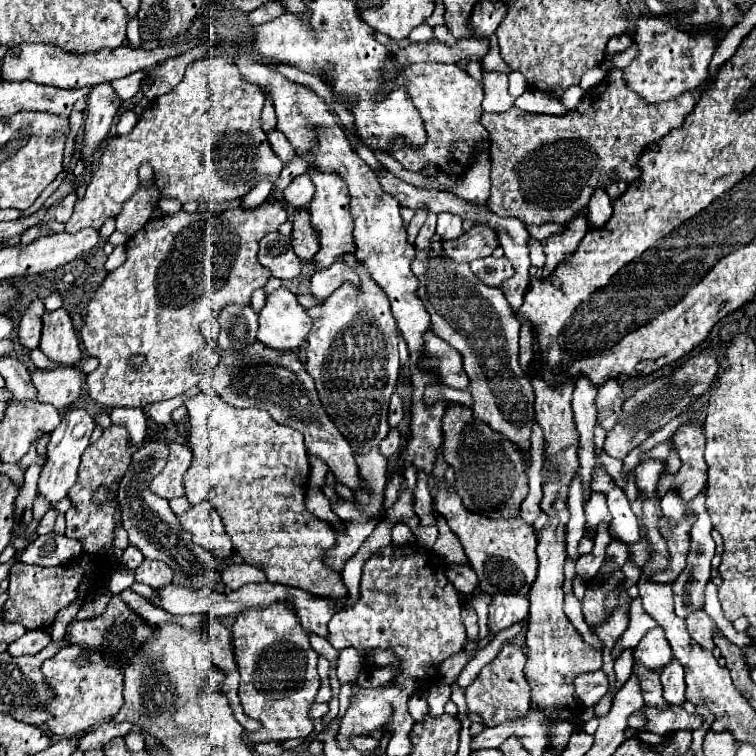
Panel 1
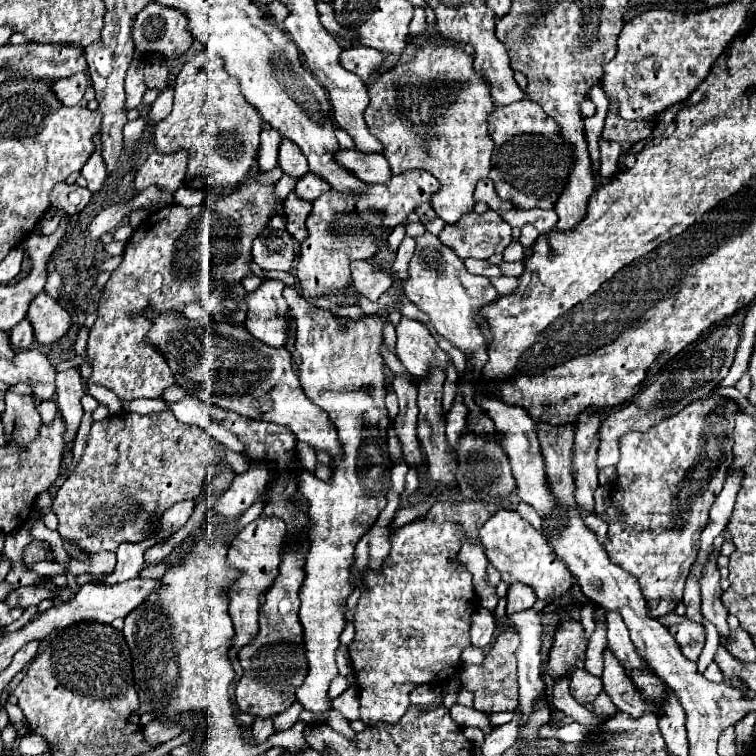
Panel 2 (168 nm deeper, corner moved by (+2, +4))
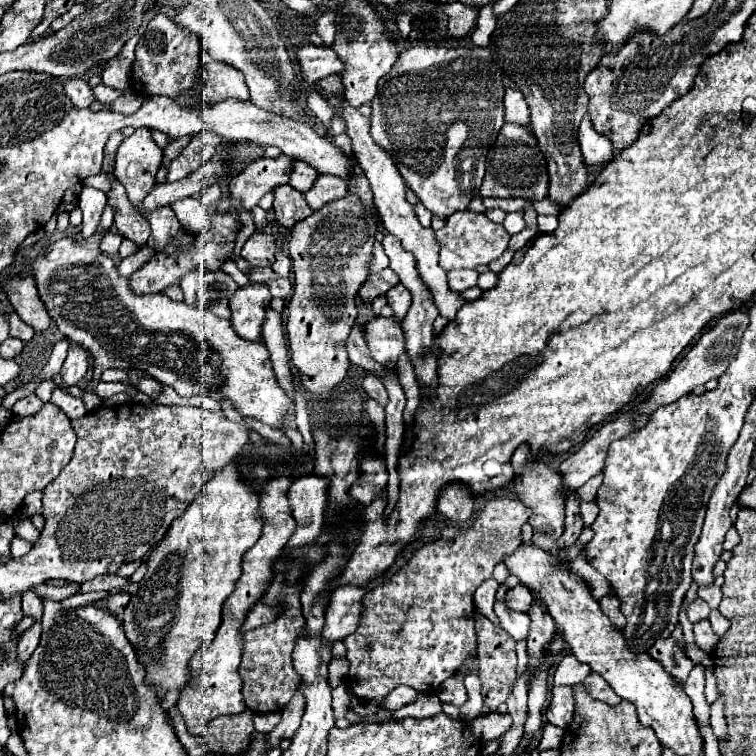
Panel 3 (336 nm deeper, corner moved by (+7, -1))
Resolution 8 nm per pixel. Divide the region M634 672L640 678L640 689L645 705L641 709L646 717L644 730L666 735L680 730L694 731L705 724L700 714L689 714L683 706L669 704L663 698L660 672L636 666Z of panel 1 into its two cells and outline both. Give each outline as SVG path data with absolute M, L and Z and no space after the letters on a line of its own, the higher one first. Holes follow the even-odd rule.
M634 667L634 672L640 678L640 689L644 700L644 705L655 707L657 710L667 710L671 708L665 698L663 698L663 688L660 680L660 672L648 670L645 667Z
M672 705L667 710L644 706L641 710L646 717L643 729L658 735L666 735L680 730L694 731L705 724L700 714L689 714L681 705Z

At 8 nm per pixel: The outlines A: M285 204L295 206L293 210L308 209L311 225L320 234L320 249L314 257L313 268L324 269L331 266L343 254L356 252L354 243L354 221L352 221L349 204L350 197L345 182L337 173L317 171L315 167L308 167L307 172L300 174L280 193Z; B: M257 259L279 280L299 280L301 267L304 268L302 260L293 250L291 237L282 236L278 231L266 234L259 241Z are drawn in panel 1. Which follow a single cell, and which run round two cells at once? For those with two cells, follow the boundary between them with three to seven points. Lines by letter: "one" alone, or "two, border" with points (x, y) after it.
A: two, border (307, 172), (314, 186), (312, 197), (307, 204), (308, 208)
B: one

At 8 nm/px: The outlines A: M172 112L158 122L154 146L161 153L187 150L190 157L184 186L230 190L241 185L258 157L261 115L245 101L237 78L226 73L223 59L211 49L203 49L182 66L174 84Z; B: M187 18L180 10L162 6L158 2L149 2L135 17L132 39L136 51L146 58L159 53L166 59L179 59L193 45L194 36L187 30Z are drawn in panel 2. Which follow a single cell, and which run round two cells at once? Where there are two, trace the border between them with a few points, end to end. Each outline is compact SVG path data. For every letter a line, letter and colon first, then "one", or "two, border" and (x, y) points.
A: one
B: one

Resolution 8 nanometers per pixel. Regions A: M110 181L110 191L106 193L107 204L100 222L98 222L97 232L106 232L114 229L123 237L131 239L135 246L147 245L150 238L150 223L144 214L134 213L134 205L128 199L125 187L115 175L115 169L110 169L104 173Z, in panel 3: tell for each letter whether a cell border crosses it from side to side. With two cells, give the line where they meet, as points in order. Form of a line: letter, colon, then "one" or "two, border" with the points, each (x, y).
A: two, border (107, 203), (113, 211), (112, 225), (114, 228)

